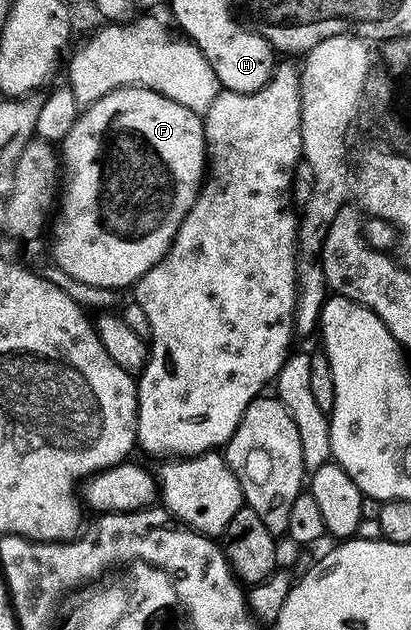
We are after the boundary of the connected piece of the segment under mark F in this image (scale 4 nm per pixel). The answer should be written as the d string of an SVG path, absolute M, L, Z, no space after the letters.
M123 86L107 93L101 99L86 105L73 119L71 132L59 146L59 158L63 163L63 193L59 198L61 219L57 222L57 239L53 242L53 258L57 266L69 278L82 282L85 286L129 286L146 274L157 261L164 258L172 246L177 230L183 224L187 212L203 185L203 175L207 170L207 147L205 145L205 127L198 111L189 110L183 104L143 86Z

